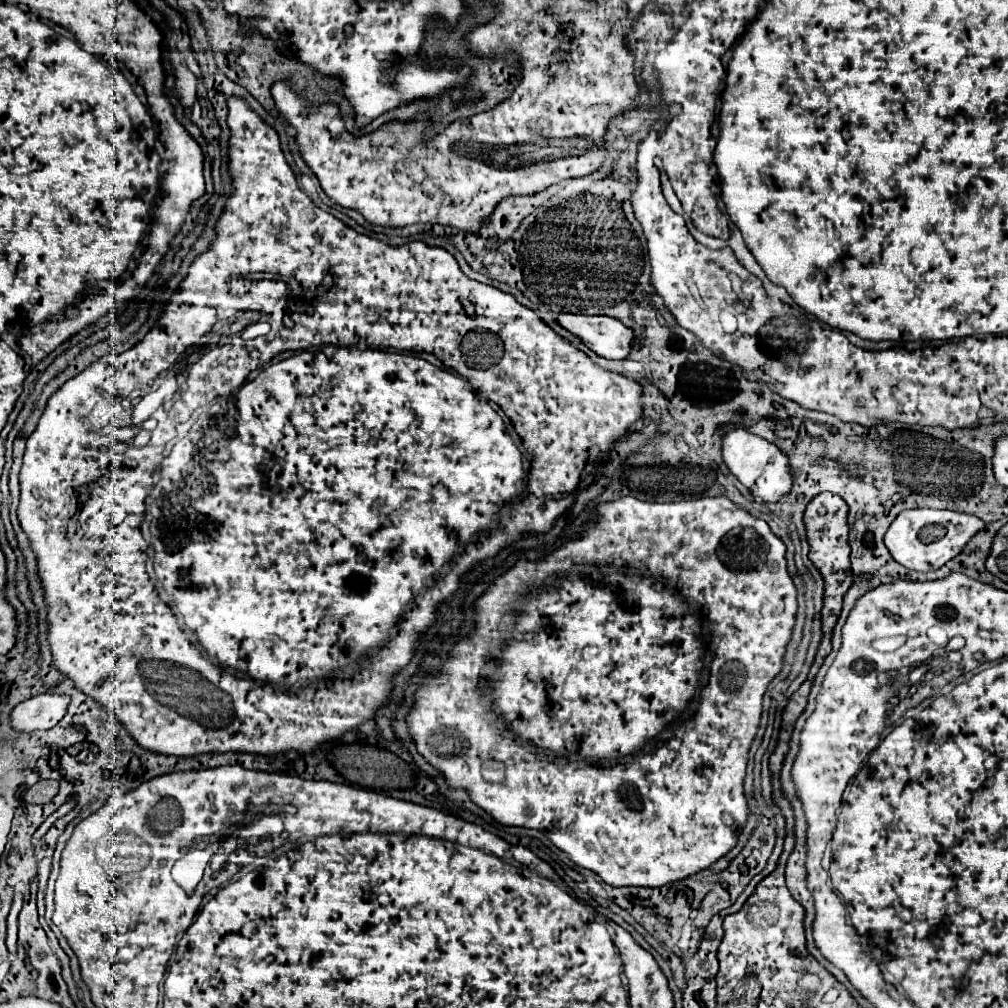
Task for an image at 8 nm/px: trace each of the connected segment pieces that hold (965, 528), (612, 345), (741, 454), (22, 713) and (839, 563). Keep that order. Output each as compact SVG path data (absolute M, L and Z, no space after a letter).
M930 508L906 510L890 524L884 536L884 544L890 550L892 558L904 568L918 570L918 572L934 572L940 566L944 566L948 560L958 556L966 546L966 542L984 526L986 524L980 518L960 514L960 512L930 510Z
M560 314L558 324L578 336L592 352L604 358L626 358L632 350L634 332L612 316Z
M734 428L722 438L722 458L728 470L752 492L754 498L762 498L764 502L778 502L792 488L790 464L788 458L768 440L750 434L744 428Z
M52 692L32 696L30 700L20 702L12 714L10 724L18 732L34 732L34 730L48 730L54 728L66 714L70 698L58 696Z
M822 492L816 498L810 500L804 512L804 524L806 524L806 536L810 544L810 560L820 570L824 578L824 606L822 606L822 644L820 654L828 654L830 650L830 636L832 628L840 616L842 610L842 596L852 584L852 570L850 570L850 546L848 546L848 524L846 524L848 506L840 496L834 496L830 492Z

